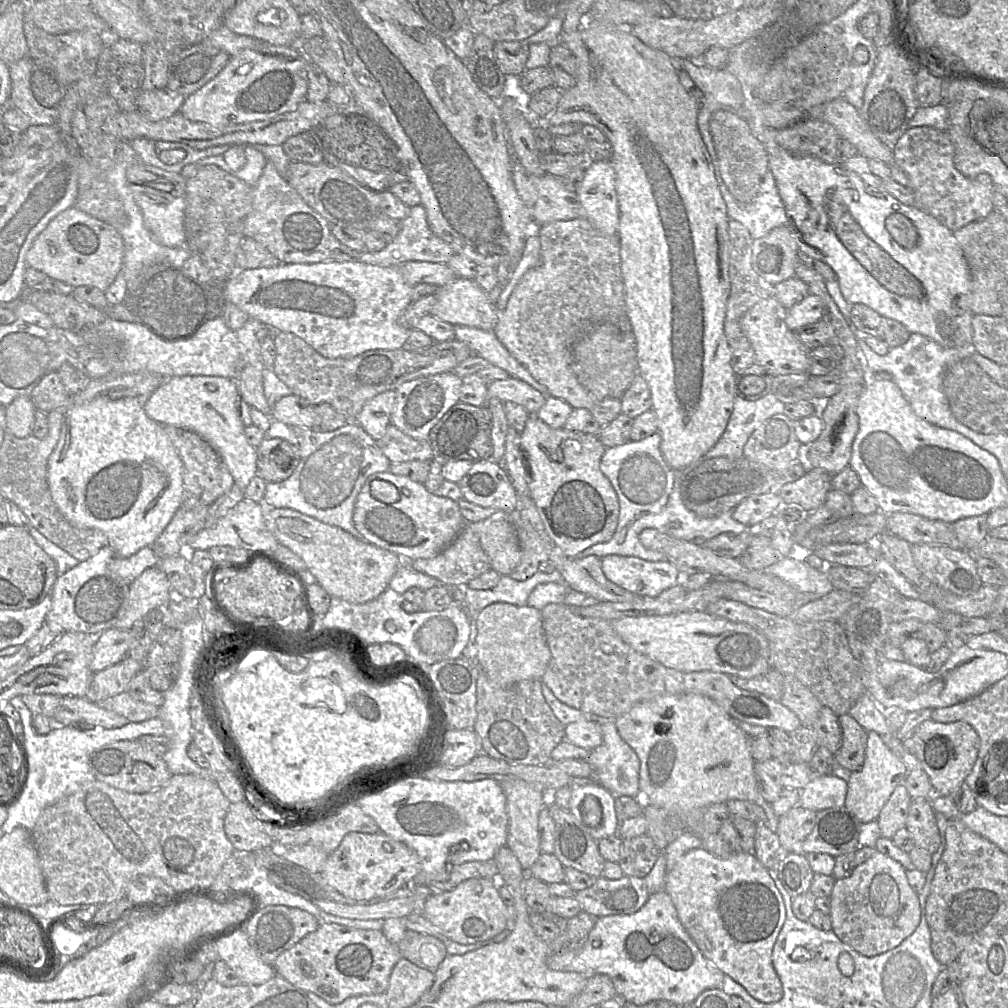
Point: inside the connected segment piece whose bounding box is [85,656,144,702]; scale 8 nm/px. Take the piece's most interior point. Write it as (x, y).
(115, 679)

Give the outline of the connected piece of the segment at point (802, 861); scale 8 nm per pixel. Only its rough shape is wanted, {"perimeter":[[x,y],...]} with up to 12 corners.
{"perimeter":[[789,852],[777,866],[791,898],[809,892],[814,872],[805,855]]}

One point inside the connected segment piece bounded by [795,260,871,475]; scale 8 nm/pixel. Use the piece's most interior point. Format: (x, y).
(831, 451)

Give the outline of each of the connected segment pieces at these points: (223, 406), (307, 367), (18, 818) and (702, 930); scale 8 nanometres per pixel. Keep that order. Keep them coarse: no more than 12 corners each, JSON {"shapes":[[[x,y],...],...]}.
{"shapes":[[[166,379],[144,403],[195,432],[243,491],[257,474],[233,379]],[[274,331],[273,371],[356,422],[373,397],[452,371],[457,357],[370,350],[327,358]],[[21,696],[27,780],[1,826],[30,831],[44,808],[96,778],[112,742],[166,734],[156,717],[113,729],[55,724],[39,735]],[[680,856],[665,891],[703,956],[778,1002],[782,896],[757,857]]]}

